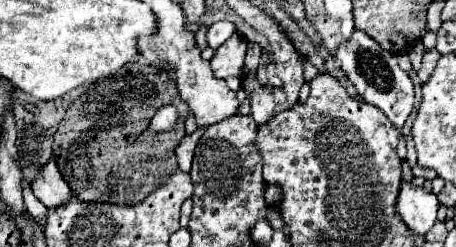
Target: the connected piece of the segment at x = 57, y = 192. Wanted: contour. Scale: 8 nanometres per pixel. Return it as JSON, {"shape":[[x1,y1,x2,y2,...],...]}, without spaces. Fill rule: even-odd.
{"shape":[[50,157,50,161,42,167,38,177,32,181,32,191,48,209,58,207,60,203,66,203,72,197,72,191,64,181,64,177,60,175,54,157]]}

